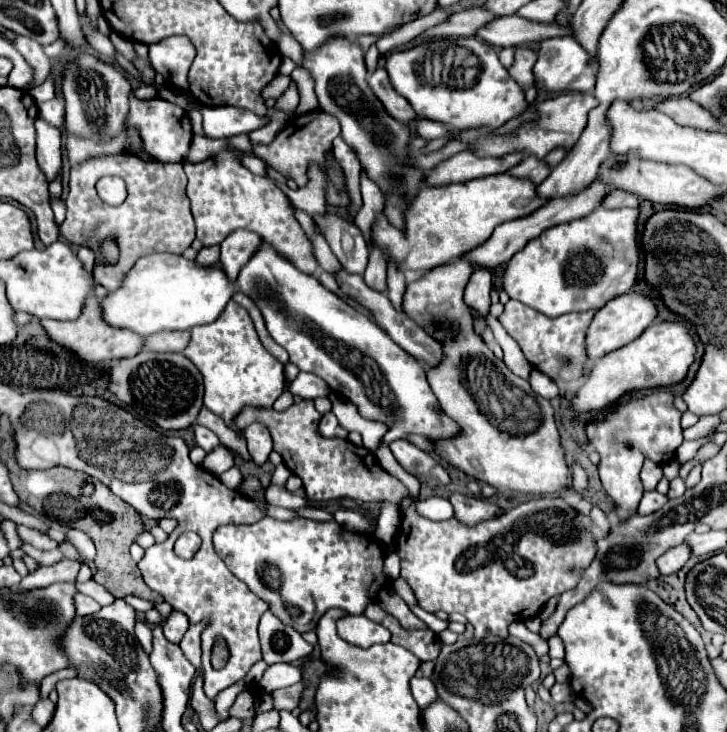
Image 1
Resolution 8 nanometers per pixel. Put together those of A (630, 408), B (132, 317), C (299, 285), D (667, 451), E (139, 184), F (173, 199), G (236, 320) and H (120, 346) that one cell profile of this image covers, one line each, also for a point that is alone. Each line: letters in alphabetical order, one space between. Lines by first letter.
A D
B
C
E F
G
H

